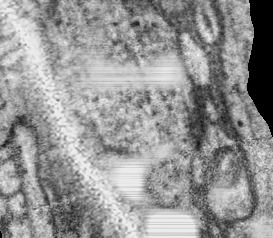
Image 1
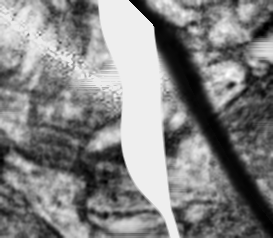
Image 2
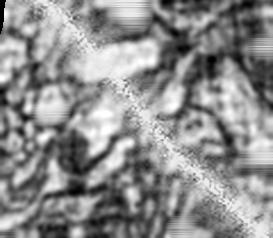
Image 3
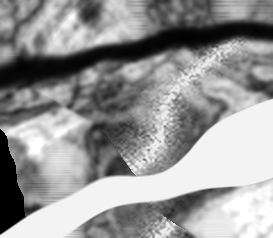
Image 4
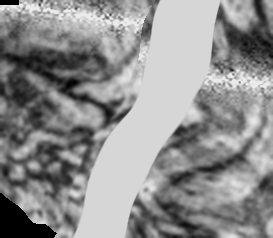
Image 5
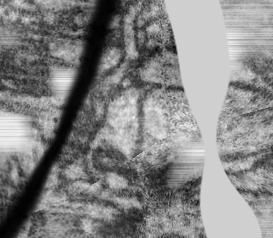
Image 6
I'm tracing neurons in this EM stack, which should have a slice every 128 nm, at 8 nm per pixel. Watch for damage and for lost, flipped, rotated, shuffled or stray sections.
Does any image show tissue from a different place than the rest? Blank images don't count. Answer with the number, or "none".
4

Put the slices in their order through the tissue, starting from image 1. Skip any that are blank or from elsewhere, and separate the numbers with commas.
1, 2, 3, 5, 6

